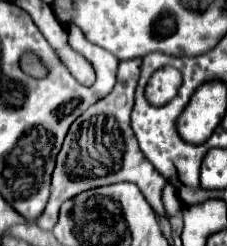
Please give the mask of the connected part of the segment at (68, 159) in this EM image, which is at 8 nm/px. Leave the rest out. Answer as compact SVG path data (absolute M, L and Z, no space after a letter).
M141 60L121 62L117 68L115 88L105 98L95 102L91 108L87 108L87 112L83 112L71 124L67 138L63 142L63 148L57 154L57 166L55 166L53 182L51 182L51 198L49 198L43 214L39 216L39 220L35 220L35 224L39 228L51 230L55 226L59 208L65 200L69 200L85 190L115 184L115 182L137 184L139 190L143 192L143 196L147 198L147 202L157 212L157 216L167 218L167 210L163 208L163 202L161 202L161 192L163 192L167 180L163 180L163 176L159 176L159 172L155 172L151 162L143 156L143 152L135 140L135 134L131 130L131 122L129 122L129 116L133 110L133 94L135 94L135 86L139 80L139 70L141 70Z

